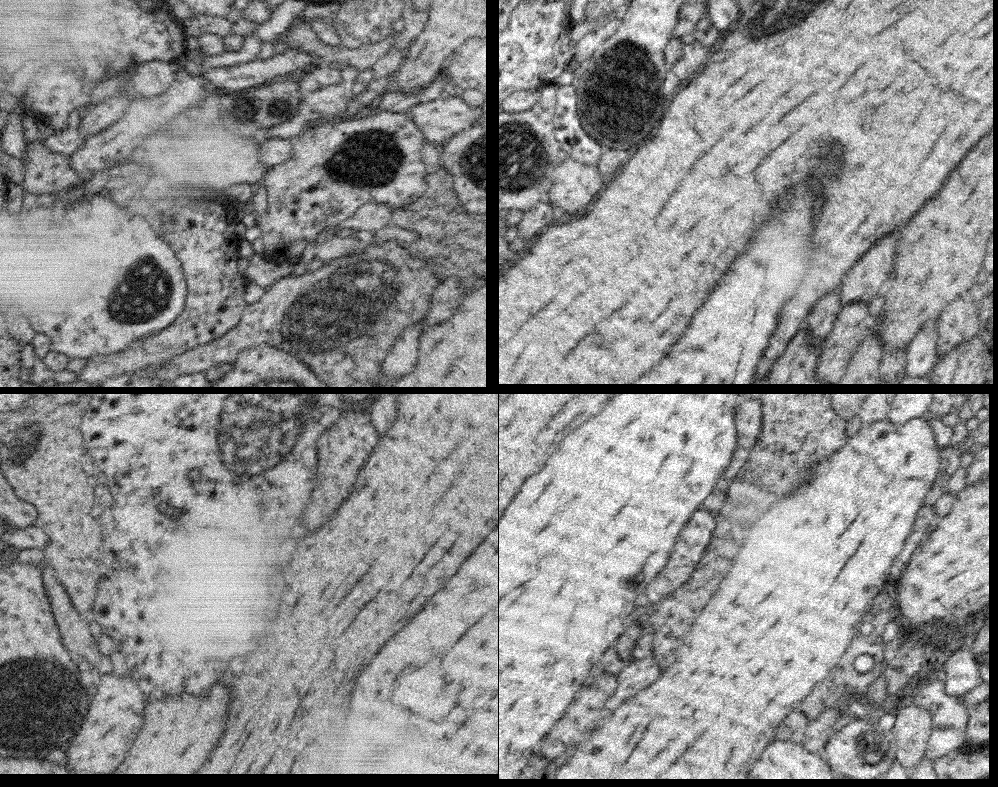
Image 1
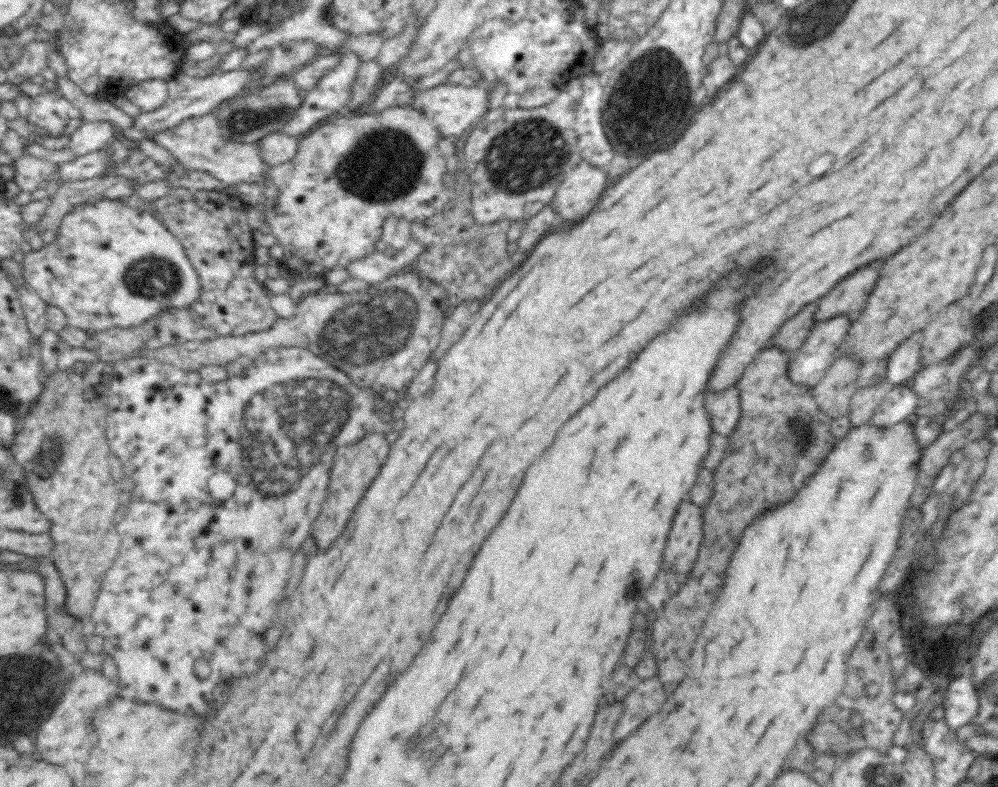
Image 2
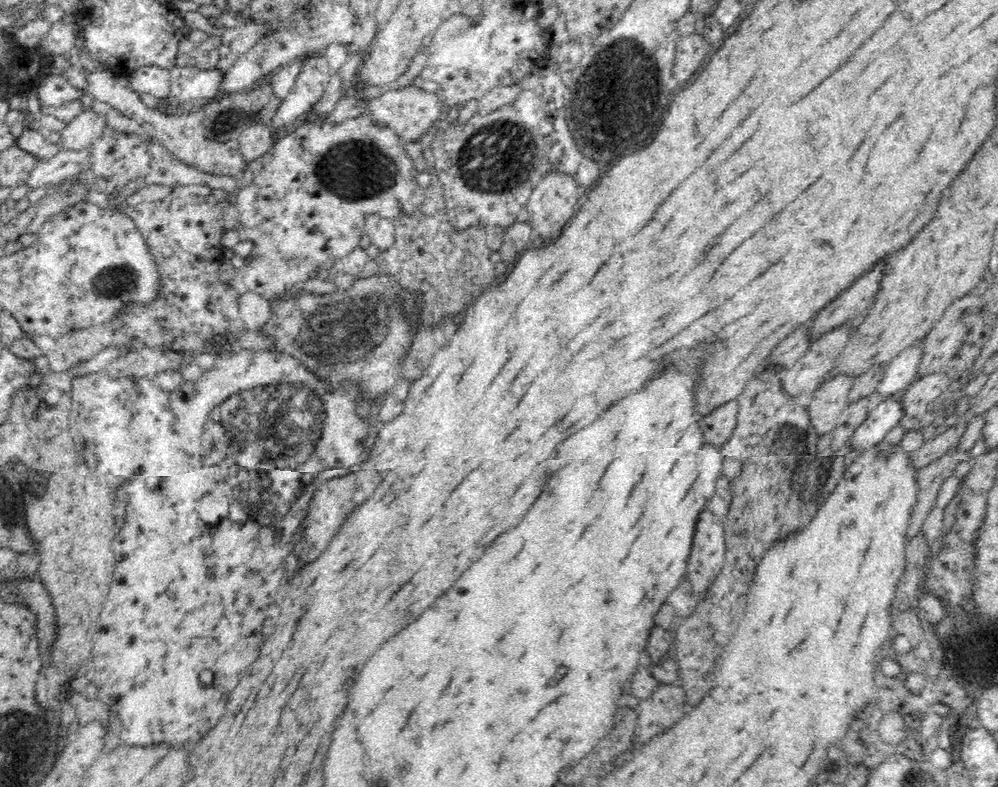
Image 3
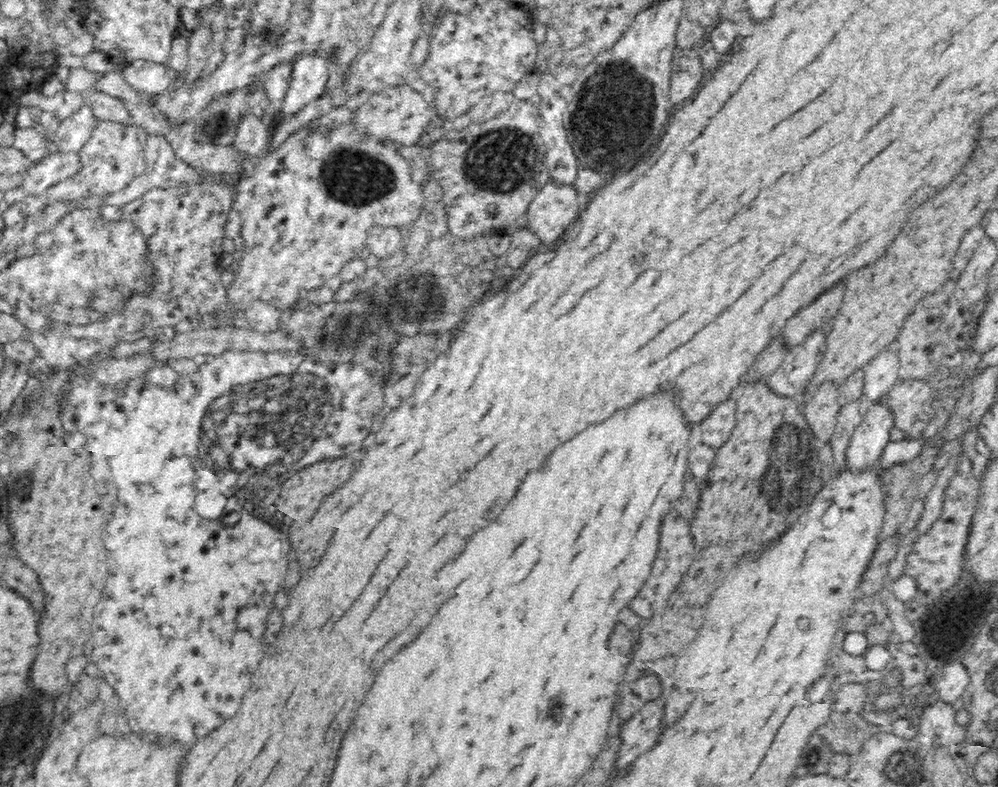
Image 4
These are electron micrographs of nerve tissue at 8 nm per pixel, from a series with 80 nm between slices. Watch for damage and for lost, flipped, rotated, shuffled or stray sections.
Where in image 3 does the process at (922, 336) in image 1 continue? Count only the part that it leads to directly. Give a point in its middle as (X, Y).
(901, 374)

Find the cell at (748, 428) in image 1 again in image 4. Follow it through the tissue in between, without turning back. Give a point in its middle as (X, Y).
(714, 433)

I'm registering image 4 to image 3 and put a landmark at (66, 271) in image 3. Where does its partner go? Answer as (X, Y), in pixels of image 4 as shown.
(76, 274)

